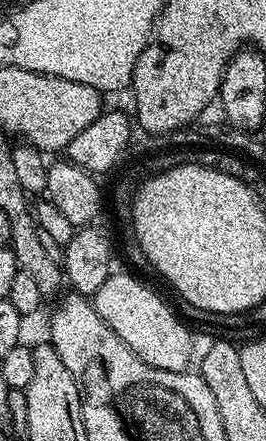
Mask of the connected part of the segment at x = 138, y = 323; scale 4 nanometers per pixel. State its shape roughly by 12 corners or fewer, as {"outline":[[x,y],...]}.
{"outline":[[111,273],[96,312],[140,360],[189,371],[191,328],[141,277]]}

